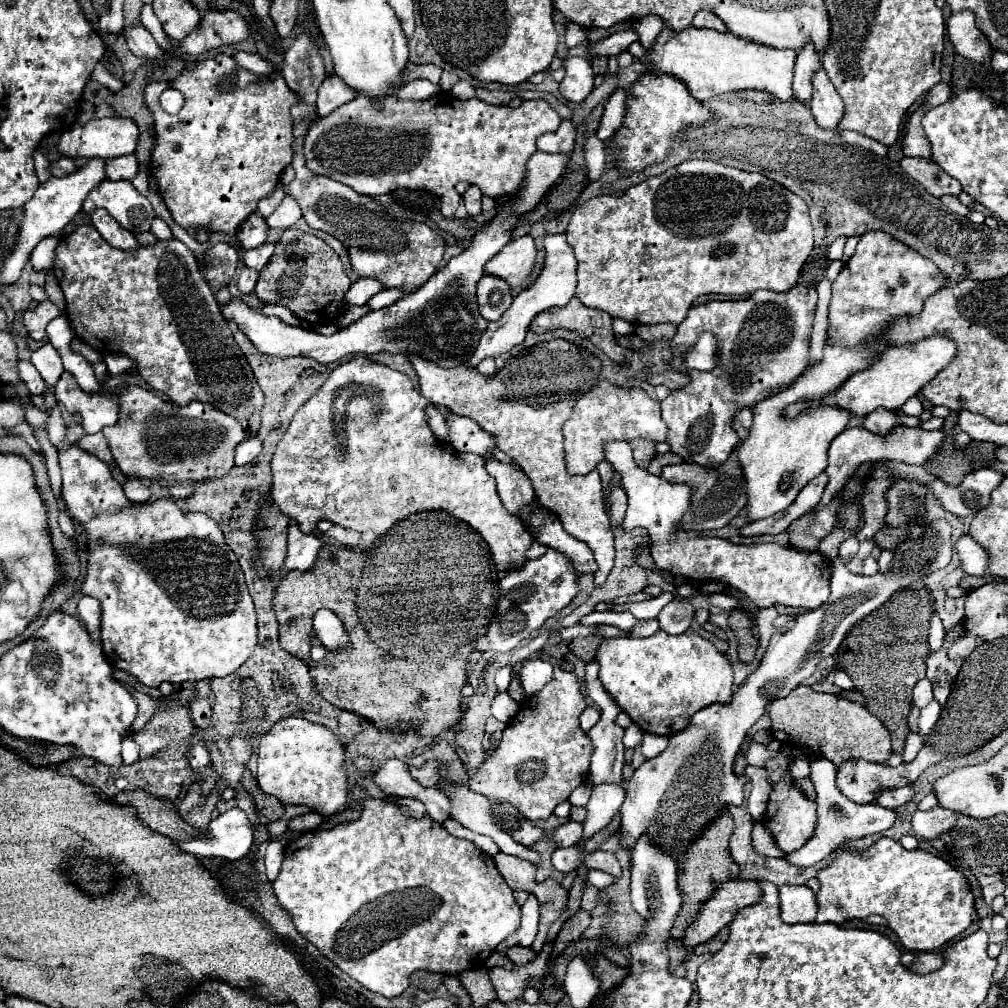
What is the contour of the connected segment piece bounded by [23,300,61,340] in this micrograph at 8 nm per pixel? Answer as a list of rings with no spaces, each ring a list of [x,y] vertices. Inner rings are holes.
[[[43,300],[43,302],[39,302],[37,308],[23,312],[23,324],[33,340],[43,340],[45,326],[59,314],[61,312],[57,310],[57,306],[51,300]]]

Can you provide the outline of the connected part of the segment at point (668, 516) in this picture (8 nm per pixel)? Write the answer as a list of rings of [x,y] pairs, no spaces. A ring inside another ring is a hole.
[[[609,442],[605,458],[621,474],[627,492],[627,512],[623,520],[625,530],[643,526],[651,538],[651,556],[659,570],[685,578],[701,586],[701,582],[721,582],[743,592],[757,608],[785,604],[791,608],[815,610],[829,600],[831,562],[821,552],[803,552],[777,542],[771,544],[733,544],[725,538],[703,536],[693,530],[681,530],[681,518],[691,508],[691,486],[671,484],[661,476],[653,476],[633,462],[631,446],[627,442]]]

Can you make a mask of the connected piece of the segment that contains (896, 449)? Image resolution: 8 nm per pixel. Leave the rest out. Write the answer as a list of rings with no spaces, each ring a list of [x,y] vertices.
[[[847,428],[843,430],[829,446],[829,466],[825,468],[829,482],[827,488],[823,492],[823,498],[819,500],[819,504],[809,512],[809,516],[813,516],[817,510],[823,510],[827,502],[831,502],[841,488],[845,486],[845,482],[853,476],[853,472],[857,470],[859,464],[863,462],[879,462],[879,460],[893,460],[893,462],[907,462],[907,464],[925,464],[935,452],[941,450],[945,440],[945,432],[943,430],[923,430],[923,428],[897,428],[895,432],[891,432],[891,436],[877,436],[873,432],[867,432],[865,428]]]

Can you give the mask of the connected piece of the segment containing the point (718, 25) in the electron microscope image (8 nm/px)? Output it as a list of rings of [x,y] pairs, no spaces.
[[[697,12],[693,18],[693,26],[695,28],[711,28],[717,32],[727,32],[727,26],[711,12]]]

